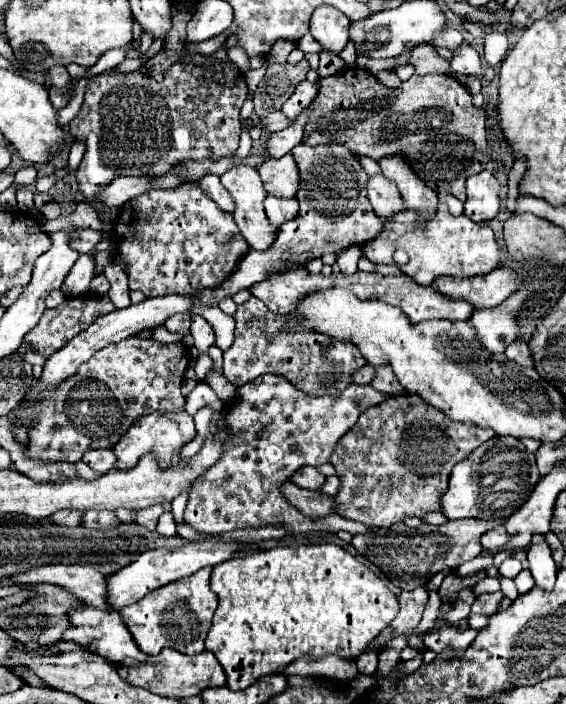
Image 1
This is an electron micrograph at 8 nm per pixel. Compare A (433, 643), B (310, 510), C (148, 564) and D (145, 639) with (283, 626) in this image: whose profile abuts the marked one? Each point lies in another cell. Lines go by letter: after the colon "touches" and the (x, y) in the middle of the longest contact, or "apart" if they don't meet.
A: apart
B: apart
C: touches (224, 561)
D: touches (216, 607)

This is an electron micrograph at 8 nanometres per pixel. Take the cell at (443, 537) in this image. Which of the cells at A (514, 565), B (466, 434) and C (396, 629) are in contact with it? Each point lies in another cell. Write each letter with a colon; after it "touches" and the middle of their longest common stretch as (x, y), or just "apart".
A: apart
B: touches (388, 527)
C: touches (415, 588)

